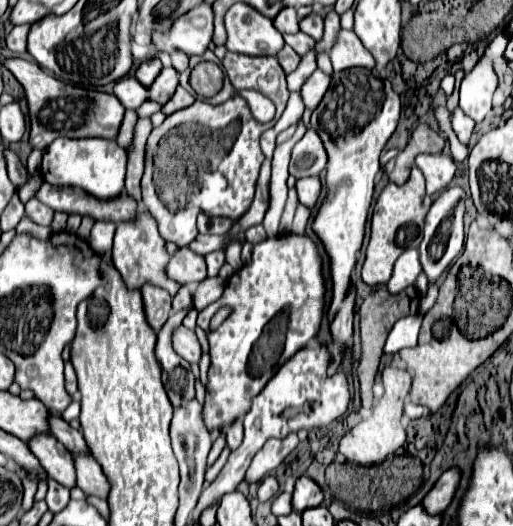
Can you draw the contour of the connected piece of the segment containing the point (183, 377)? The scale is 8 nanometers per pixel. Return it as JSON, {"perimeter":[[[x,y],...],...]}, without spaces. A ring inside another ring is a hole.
{"perimeter":[[[178,312],[168,318],[164,328],[158,332],[158,344],[156,344],[156,358],[162,366],[162,382],[174,408],[180,408],[182,400],[196,398],[196,388],[194,388],[196,378],[192,374],[192,368],[186,360],[182,360],[176,354],[172,346],[172,334],[182,324],[184,314],[186,312]]]}

